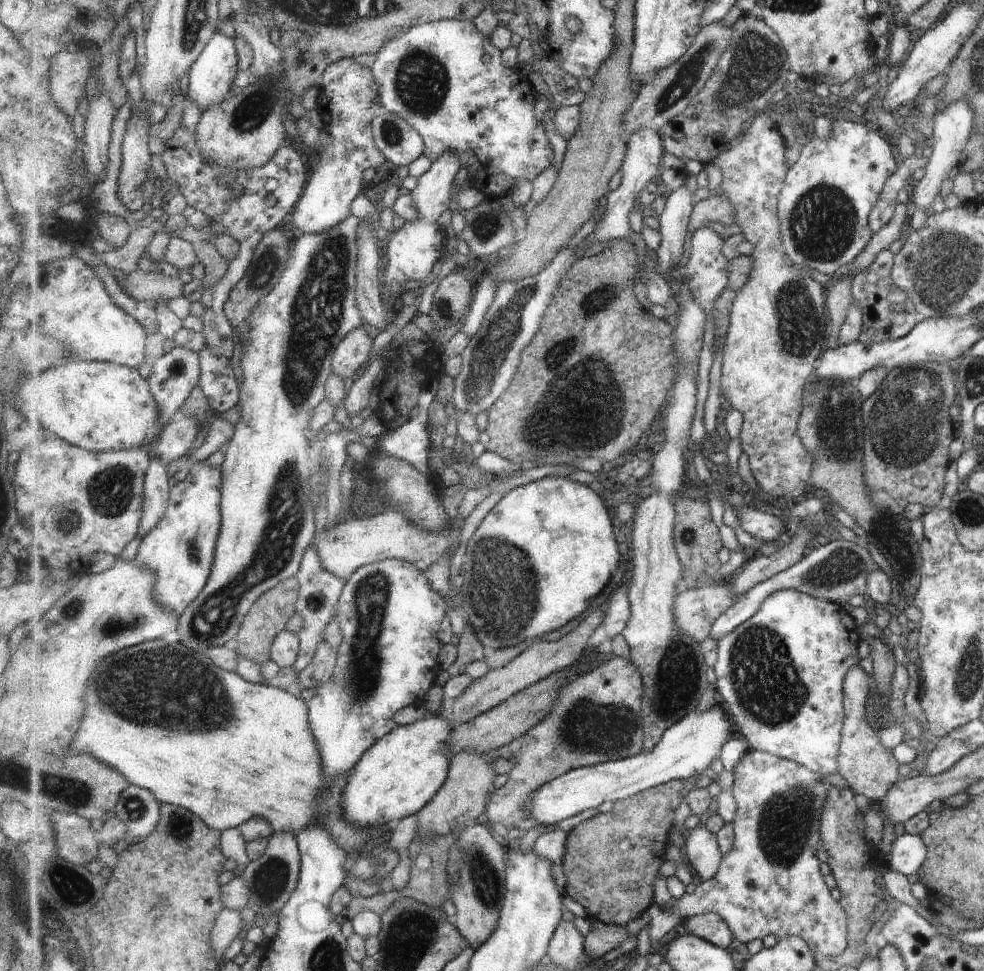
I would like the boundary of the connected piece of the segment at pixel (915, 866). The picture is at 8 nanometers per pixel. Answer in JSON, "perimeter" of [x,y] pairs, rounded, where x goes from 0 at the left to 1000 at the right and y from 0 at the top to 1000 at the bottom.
{"perimeter":[[[919,858],[904,869],[901,894],[924,902],[934,896],[940,883],[941,873],[935,860]]]}

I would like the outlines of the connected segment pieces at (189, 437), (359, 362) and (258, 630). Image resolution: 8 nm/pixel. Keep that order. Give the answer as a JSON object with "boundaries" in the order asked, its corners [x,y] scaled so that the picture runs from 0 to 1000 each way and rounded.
{"boundaries":[[[[181,425],[167,441],[167,447],[153,470],[164,473],[169,480],[172,480],[174,476],[194,465],[201,443],[200,434],[195,428]]],[[[363,337],[354,344],[341,360],[337,371],[337,383],[354,394],[361,390],[375,374],[379,350],[369,337]]],[[[302,593],[289,597],[266,612],[265,616],[257,623],[243,653],[240,655],[238,663],[243,675],[249,676],[253,680],[265,683],[275,679],[277,660],[292,647],[292,641],[298,636],[305,613],[305,599]]]]}

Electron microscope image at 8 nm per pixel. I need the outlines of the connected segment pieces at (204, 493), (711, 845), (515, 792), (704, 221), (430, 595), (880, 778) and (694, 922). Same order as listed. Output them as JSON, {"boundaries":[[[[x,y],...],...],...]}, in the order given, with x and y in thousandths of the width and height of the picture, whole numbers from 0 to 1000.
{"boundaries":[[[[207,476],[191,479],[192,489],[173,504],[168,531],[142,560],[138,579],[159,590],[157,614],[170,628],[184,634],[203,614],[214,595],[220,558],[226,543],[225,480],[214,483]]],[[[717,841],[711,842],[708,851],[698,856],[696,860],[698,887],[713,907],[727,904],[736,887],[730,860],[720,854],[717,844]]],[[[625,676],[620,681],[609,685],[605,690],[582,699],[572,709],[559,736],[529,760],[525,785],[517,796],[514,806],[508,813],[503,814],[496,825],[492,841],[508,847],[515,854],[520,853],[520,847],[535,843],[528,830],[533,822],[555,805],[582,792],[640,782],[655,774],[652,730],[654,709],[654,696],[647,685],[641,678],[631,676]]],[[[729,196],[723,199],[718,206],[708,207],[698,240],[702,243],[706,237],[721,234],[725,229],[731,229],[736,234],[745,233],[748,231],[748,222],[748,216],[740,200]]],[[[391,576],[380,580],[372,581],[366,586],[363,586],[353,597],[350,604],[343,624],[341,625],[340,641],[345,643],[349,653],[348,660],[342,667],[343,679],[342,686],[339,690],[338,696],[327,708],[324,708],[322,713],[313,721],[314,728],[314,744],[319,754],[325,775],[327,777],[327,784],[329,785],[329,794],[331,795],[331,802],[336,803],[338,800],[357,796],[362,787],[370,780],[383,763],[391,760],[404,747],[399,742],[399,735],[403,735],[405,731],[414,729],[416,726],[431,727],[434,723],[434,713],[438,711],[438,706],[442,705],[442,698],[449,690],[447,685],[447,671],[450,667],[448,659],[446,659],[446,649],[448,649],[448,639],[454,632],[453,616],[443,608],[440,608],[433,591],[426,587],[418,578],[408,576]]],[[[866,686],[857,700],[857,728],[858,742],[854,770],[850,779],[853,790],[852,796],[861,805],[862,812],[869,818],[878,820],[885,828],[895,828],[897,821],[904,809],[914,802],[912,797],[913,785],[908,781],[905,773],[893,766],[891,752],[887,749],[883,736],[882,695],[873,686]]],[[[708,942],[695,949],[700,961],[708,963],[711,967],[720,968],[737,978],[745,972],[746,962],[737,946],[731,942]]]]}

